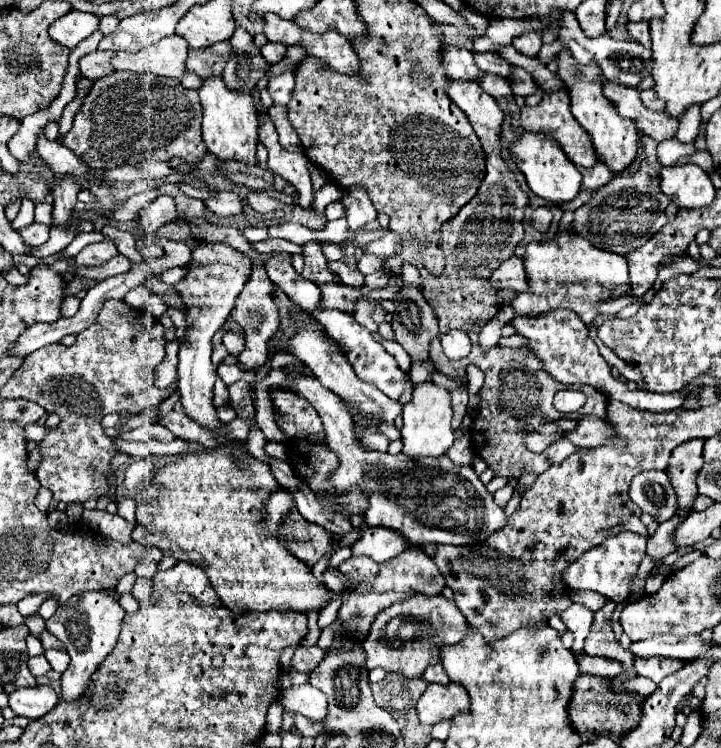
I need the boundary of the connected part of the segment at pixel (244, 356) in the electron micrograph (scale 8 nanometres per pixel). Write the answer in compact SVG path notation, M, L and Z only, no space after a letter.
M253 264L253 272L251 272L251 278L249 282L245 284L245 288L241 290L241 296L237 296L237 304L231 312L231 318L243 328L245 332L245 350L237 356L239 364L243 366L243 370L253 370L253 368L259 368L267 362L267 354L269 354L269 348L267 348L267 342L271 340L271 336L279 330L279 312L277 312L277 306L273 302L273 292L275 292L275 284L269 280L267 272L265 272L265 266L261 264Z

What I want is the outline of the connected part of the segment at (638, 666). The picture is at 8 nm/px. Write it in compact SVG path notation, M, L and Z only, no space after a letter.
M663 656L635 658L635 662L633 662L635 670L637 670L641 676L645 676L645 678L657 682L657 684L659 684L667 674L673 674L673 672L677 672L679 668L683 668L683 664L685 664L685 662L681 662L681 660L663 658Z

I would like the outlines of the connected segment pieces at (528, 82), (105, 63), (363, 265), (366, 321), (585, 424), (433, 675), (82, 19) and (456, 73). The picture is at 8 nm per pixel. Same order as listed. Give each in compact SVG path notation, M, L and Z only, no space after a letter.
M513 68L513 76L509 78L509 84L513 88L513 94L519 94L519 96L531 96L533 92L537 92L535 80L523 68Z
M93 52L87 54L79 60L79 68L81 68L81 76L89 78L89 80L101 80L105 76L109 76L111 72L115 72L115 68L111 66L111 58L115 56L115 52Z
M363 254L361 260L357 262L357 268L367 276L367 274L371 274L371 272L381 270L381 268L383 268L383 260L377 258L377 256L373 256L373 254Z
M368 293L364 294L356 302L356 312L354 314L354 318L371 333L376 333L378 332L378 324L374 323L371 318L373 305L374 302L369 299Z
M583 416L579 420L579 426L573 432L567 432L565 438L569 442L573 442L575 446L597 446L597 444L605 444L605 440L609 440L609 436L613 436L613 428L609 428L609 424L597 416Z
M435 664L435 666L425 668L423 678L425 678L429 684L433 684L433 682L435 682L435 684L449 684L449 678L447 678L447 674L445 674L445 670L443 670L441 664Z
M71 10L69 14L65 14L63 18L55 20L49 26L49 36L57 42L63 44L67 48L75 48L81 40L85 40L87 36L93 34L93 30L99 28L99 18L87 12L79 12L79 10Z
M447 46L443 52L443 66L447 70L447 74L453 78L453 80L479 80L481 76L481 70L477 68L475 60L473 60L473 54L465 48L455 48L455 46Z

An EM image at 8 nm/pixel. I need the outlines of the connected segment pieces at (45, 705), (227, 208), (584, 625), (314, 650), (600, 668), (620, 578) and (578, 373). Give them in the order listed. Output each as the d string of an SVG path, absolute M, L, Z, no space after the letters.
M33 686L33 688L17 688L9 694L9 708L17 716L25 716L37 720L51 712L57 704L57 694L51 686Z
M215 192L203 202L217 216L231 216L243 212L243 202L235 192Z
M571 604L565 614L561 614L561 620L567 624L567 628L573 632L575 642L573 642L573 652L583 652L583 642L585 636L589 634L589 628L593 624L593 612L583 606L583 604Z
M297 646L291 658L291 668L297 672L313 672L325 658L325 652L319 646Z
M587 654L577 656L580 673L582 675L605 676L605 678L615 678L623 672L623 666L611 658L592 657Z
M621 532L617 536L611 536L599 548L585 552L577 562L565 568L565 584L573 590L593 590L613 602L623 602L629 596L633 576L645 556L645 544L647 540L643 536L635 536L633 532Z
M553 310L543 316L535 318L513 318L511 322L517 328L517 334L529 338L529 348L535 354L537 360L547 368L547 372L563 384L591 384L599 392L603 392L609 400L619 400L625 402L633 408L639 410L649 410L649 412L667 412L673 408L681 408L685 398L693 392L697 392L701 386L691 386L683 388L681 392L671 392L671 394L655 394L655 392L643 392L643 390L627 390L623 382L611 376L611 368L605 362L605 358L599 354L597 344L589 336L587 326L581 322L581 318L575 312L569 310Z

